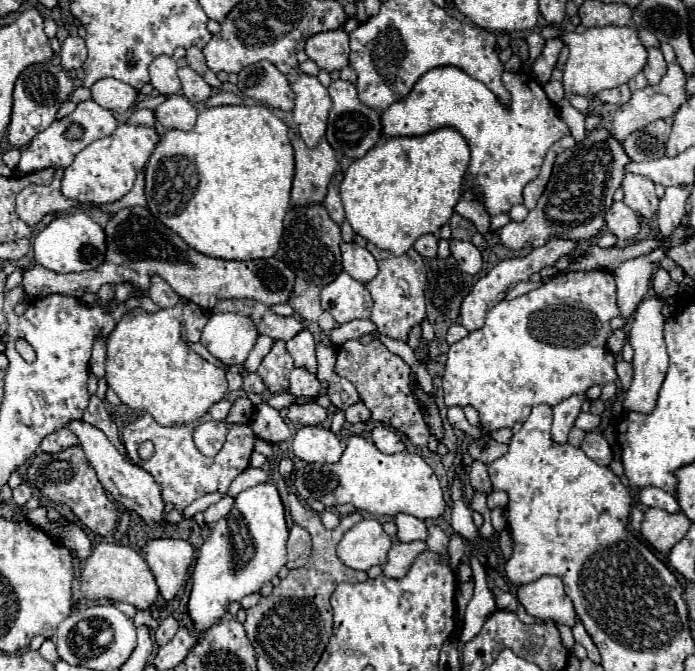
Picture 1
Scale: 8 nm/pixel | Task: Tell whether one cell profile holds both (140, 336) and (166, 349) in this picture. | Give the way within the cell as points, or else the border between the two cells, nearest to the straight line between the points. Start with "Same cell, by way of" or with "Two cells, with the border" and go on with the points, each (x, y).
Same cell, by way of (157, 339)

